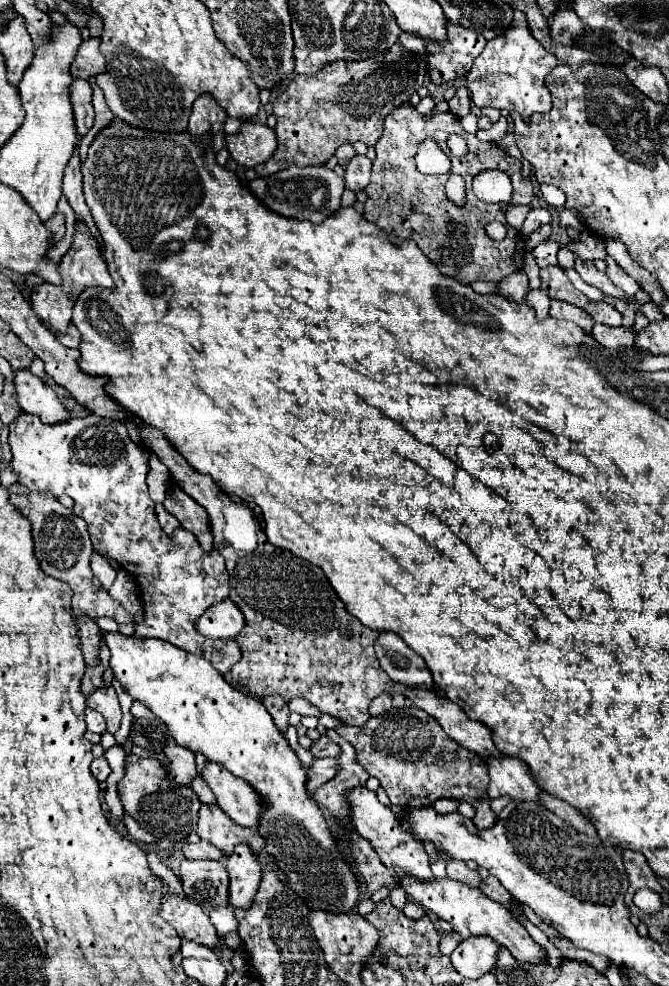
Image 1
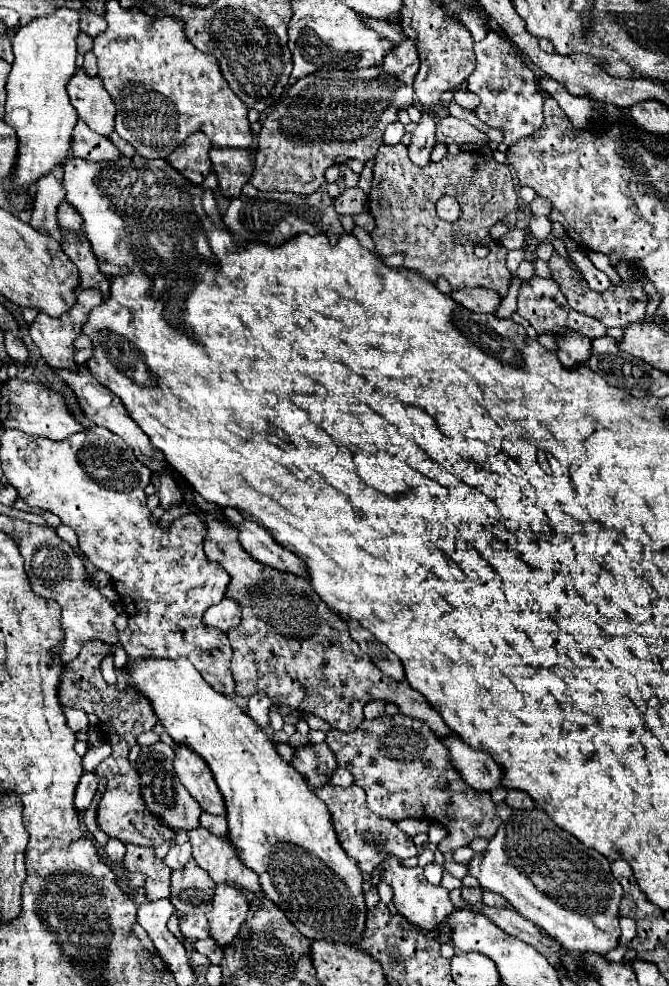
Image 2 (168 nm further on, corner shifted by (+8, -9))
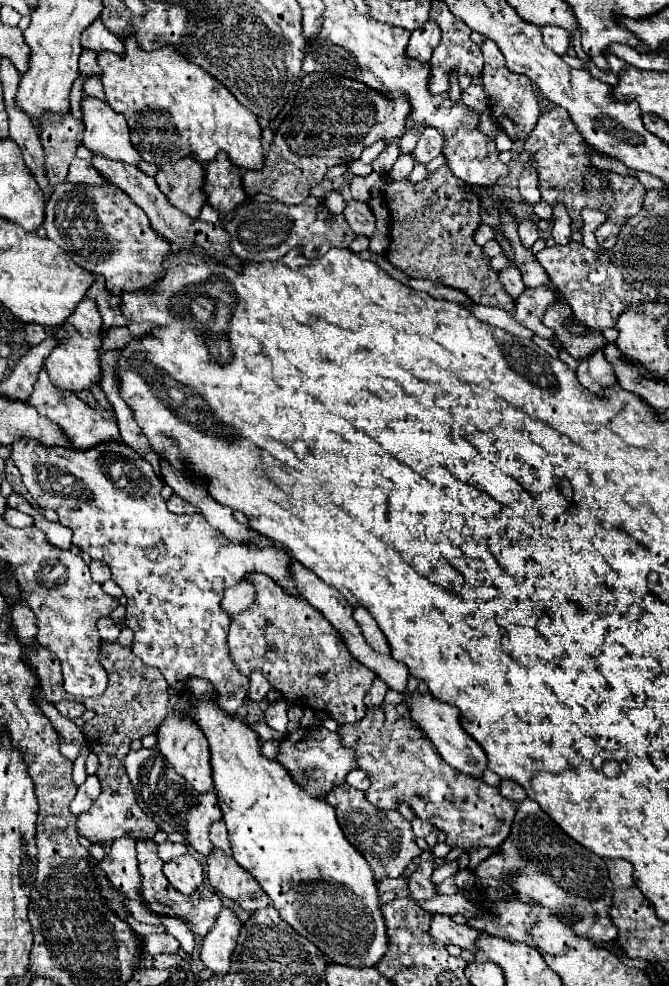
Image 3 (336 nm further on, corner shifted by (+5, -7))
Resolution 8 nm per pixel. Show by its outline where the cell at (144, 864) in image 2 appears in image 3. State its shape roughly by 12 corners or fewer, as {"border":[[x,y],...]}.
{"border":[[137,841],[141,897],[149,911],[207,935],[221,899],[201,884],[183,895],[163,877],[153,841]]}

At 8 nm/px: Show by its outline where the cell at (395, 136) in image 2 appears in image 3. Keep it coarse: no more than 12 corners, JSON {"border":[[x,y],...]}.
{"border":[[385,141],[365,147],[359,159],[363,163],[371,163],[377,157]]}

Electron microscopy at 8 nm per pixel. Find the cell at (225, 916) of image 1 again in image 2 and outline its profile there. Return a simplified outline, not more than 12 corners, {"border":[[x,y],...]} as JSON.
{"border":[[178,915],[184,937],[210,937],[206,915]]}

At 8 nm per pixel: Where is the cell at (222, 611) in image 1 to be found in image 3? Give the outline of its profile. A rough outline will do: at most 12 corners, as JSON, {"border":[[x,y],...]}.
{"border":[[243,579],[225,591],[221,607],[233,617],[255,601],[255,587]]}

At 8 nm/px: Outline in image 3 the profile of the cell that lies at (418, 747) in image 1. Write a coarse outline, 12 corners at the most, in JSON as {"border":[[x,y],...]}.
{"border":[[407,705],[341,725],[375,807],[499,847],[517,803],[451,769]]}

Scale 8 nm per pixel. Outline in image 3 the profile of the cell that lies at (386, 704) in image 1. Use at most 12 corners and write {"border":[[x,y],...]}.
{"border":[[375,679],[365,705],[381,705],[387,685]]}

